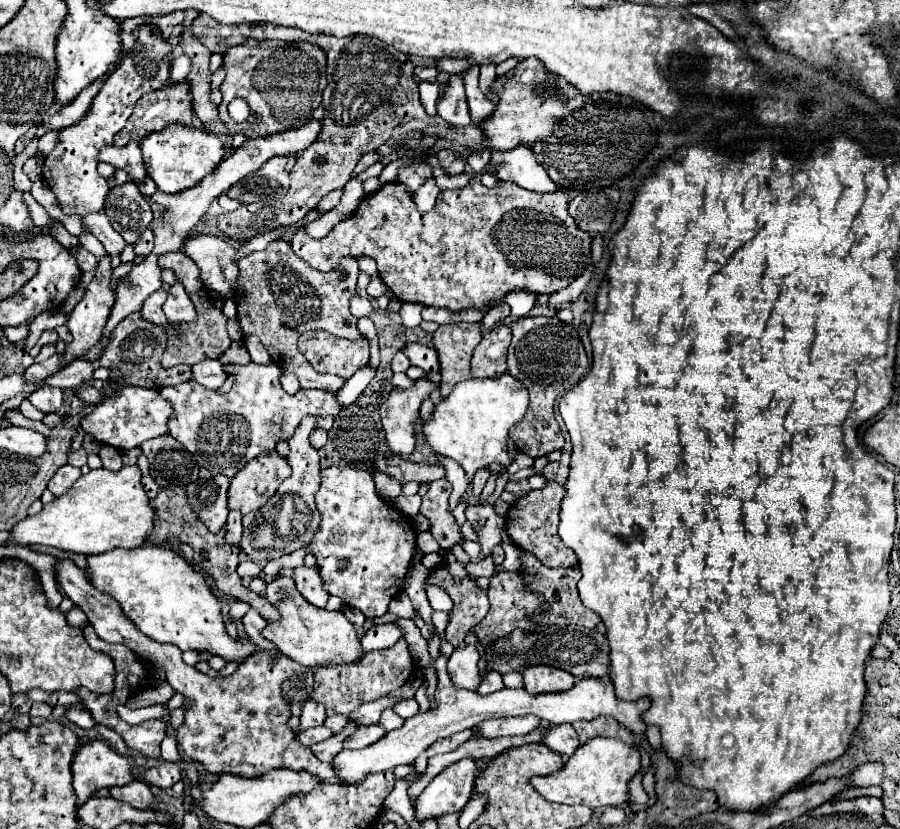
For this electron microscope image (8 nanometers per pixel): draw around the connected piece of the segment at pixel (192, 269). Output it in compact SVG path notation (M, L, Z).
M170 252L170 254L160 256L160 268L172 270L176 274L176 280L184 284L188 294L202 290L200 270L184 252Z

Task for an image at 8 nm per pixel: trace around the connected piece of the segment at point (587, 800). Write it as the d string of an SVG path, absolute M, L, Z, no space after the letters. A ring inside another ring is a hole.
M594 738L582 744L576 754L564 764L564 768L550 776L534 776L532 786L548 800L556 804L586 804L588 808L622 806L630 800L628 782L642 772L640 752L616 738Z

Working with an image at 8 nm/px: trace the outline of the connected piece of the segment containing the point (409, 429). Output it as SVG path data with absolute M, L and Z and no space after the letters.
M420 378L408 390L392 390L388 400L380 406L382 426L386 432L386 442L392 452L408 456L414 450L414 424L418 420L420 404L438 384L428 378Z

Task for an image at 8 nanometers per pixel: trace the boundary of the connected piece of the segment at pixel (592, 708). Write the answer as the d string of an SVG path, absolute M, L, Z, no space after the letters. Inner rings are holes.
M438 656L434 660L436 672L438 672L438 688L434 694L436 706L430 708L428 712L420 712L412 718L408 718L404 722L402 728L388 732L382 740L378 740L376 744L362 748L362 750L342 750L336 758L334 758L334 770L342 780L348 782L358 782L368 774L374 772L384 772L384 770L392 770L400 764L414 764L414 760L428 748L432 746L438 738L448 738L450 734L462 732L466 728L474 728L476 724L490 720L490 718L504 718L504 716L524 716L524 714L534 714L544 722L550 724L572 724L578 720L594 720L598 716L612 716L614 720L618 720L620 724L624 724L630 732L634 732L636 736L644 736L646 732L646 724L642 722L642 714L650 708L650 700L648 698L640 698L634 702L624 702L618 700L614 694L614 684L610 680L600 680L600 678L582 678L580 682L576 682L570 690L566 692L552 692L552 694L530 694L524 688L520 690L498 690L494 694L488 696L480 696L474 690L464 690L464 688L456 688L447 672L448 658L446 656Z

